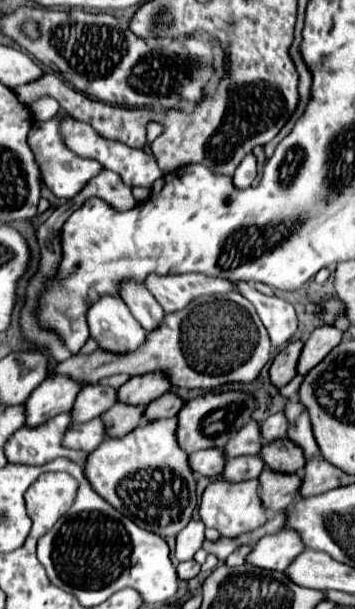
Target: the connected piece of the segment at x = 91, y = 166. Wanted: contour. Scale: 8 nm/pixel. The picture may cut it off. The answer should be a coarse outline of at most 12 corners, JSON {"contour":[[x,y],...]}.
{"contour":[[57,119],[35,123],[29,143],[43,183],[73,199],[101,163],[71,153]]}

